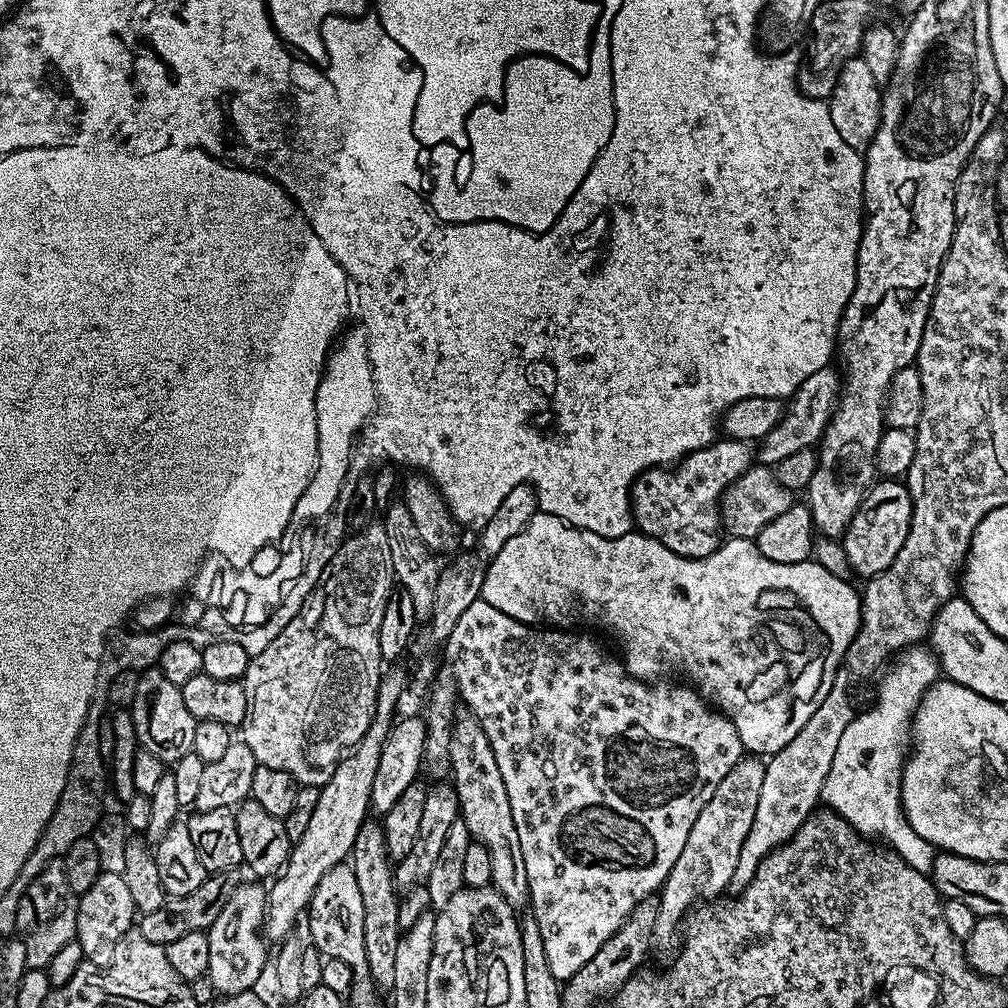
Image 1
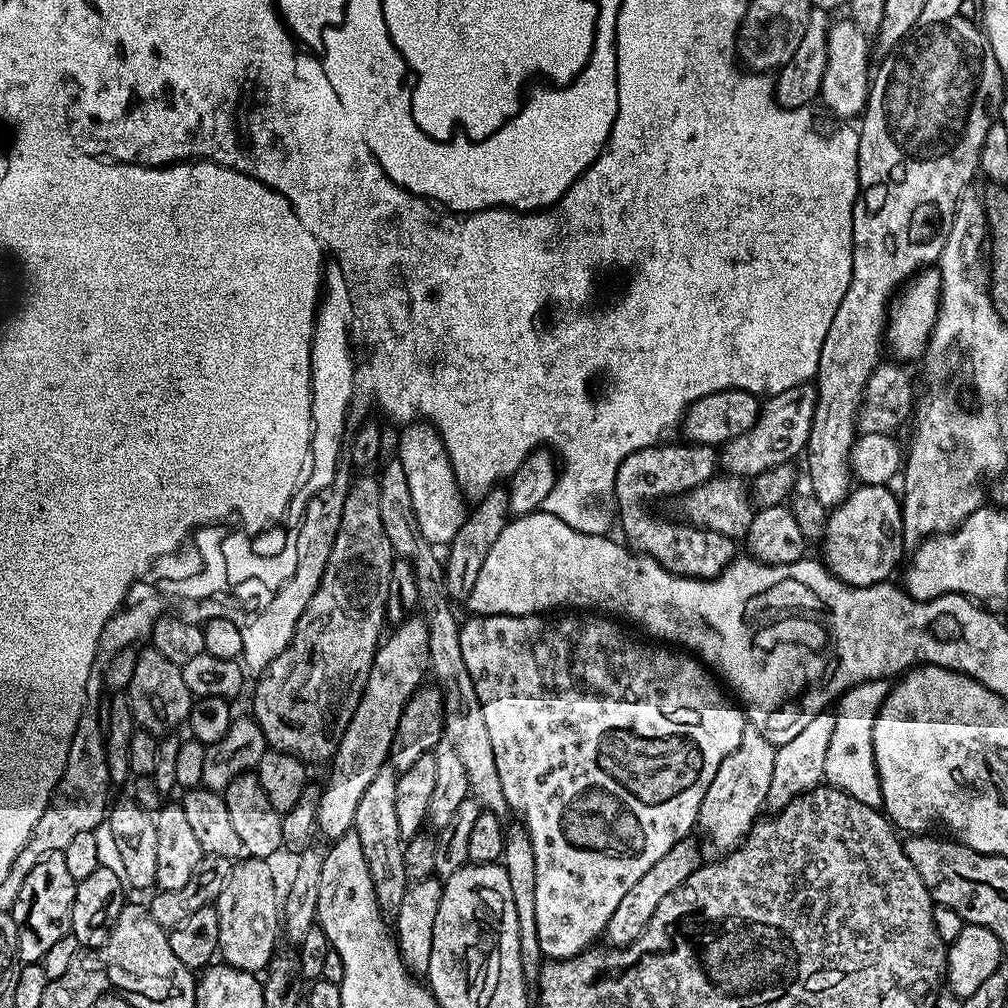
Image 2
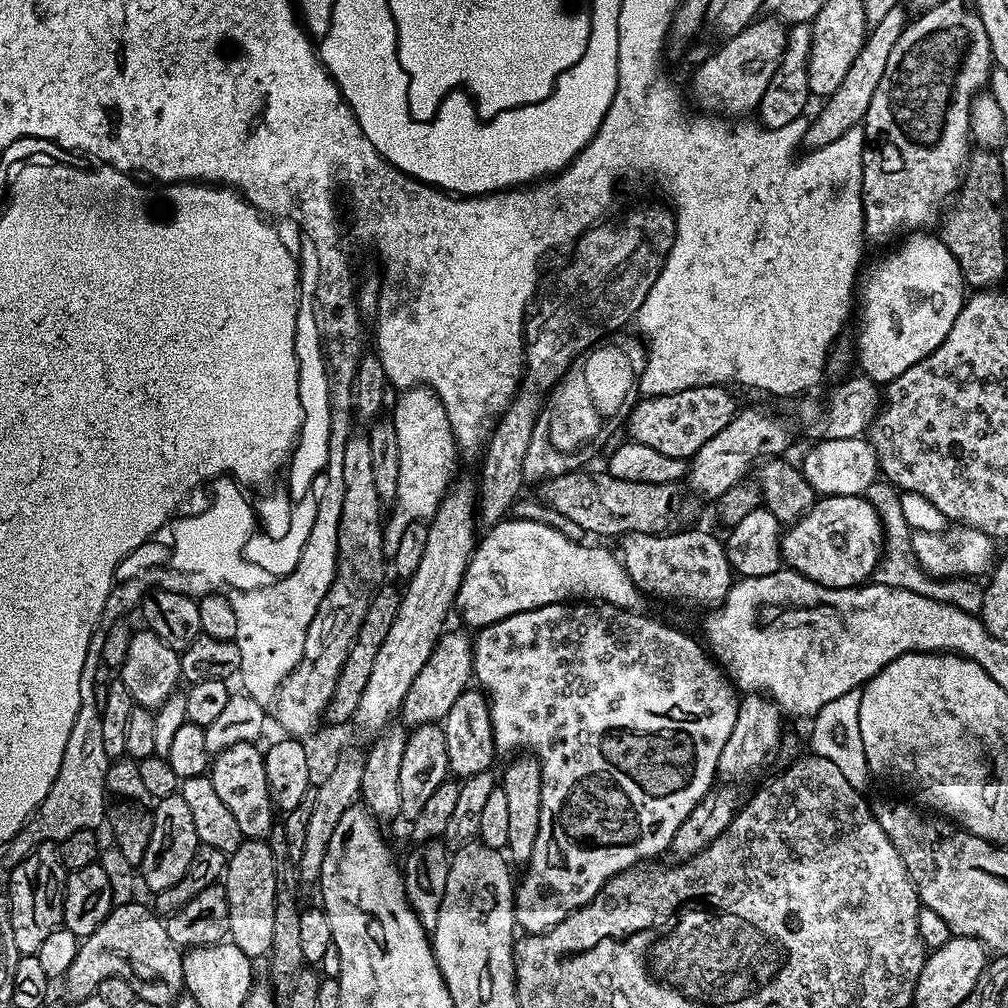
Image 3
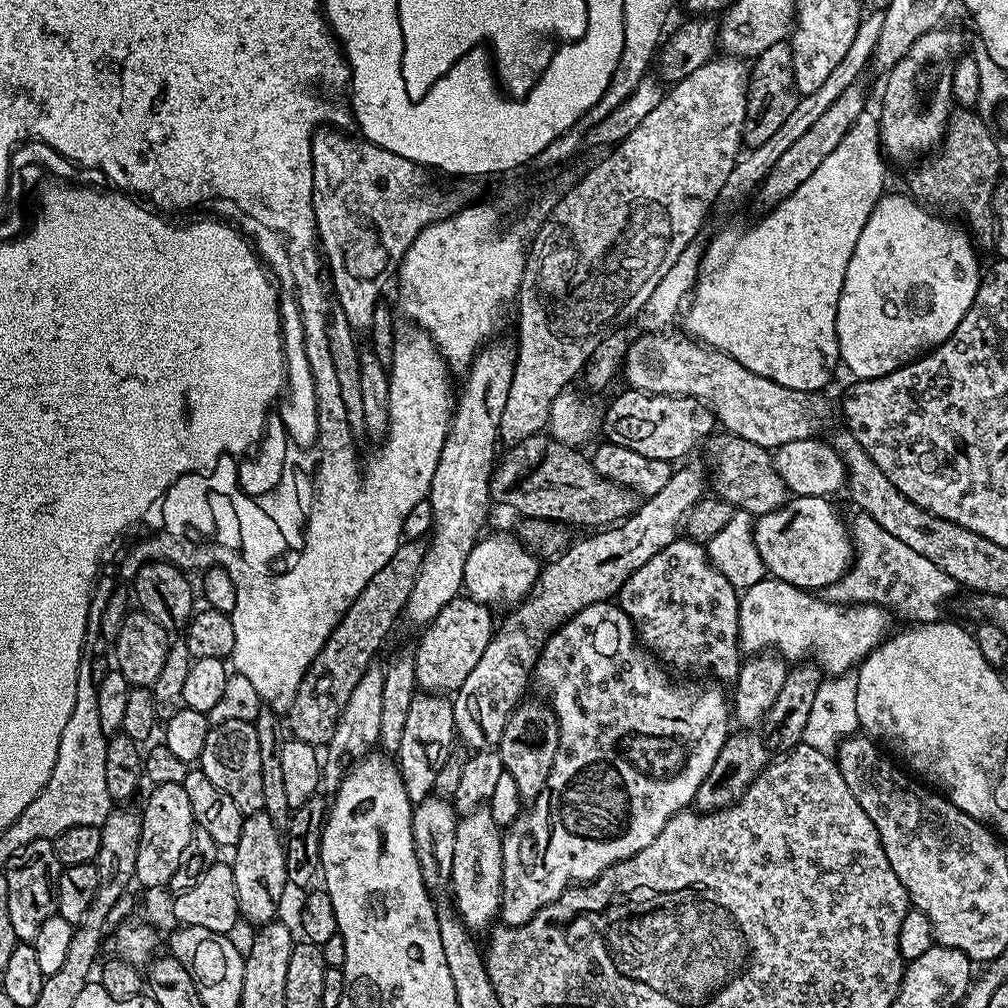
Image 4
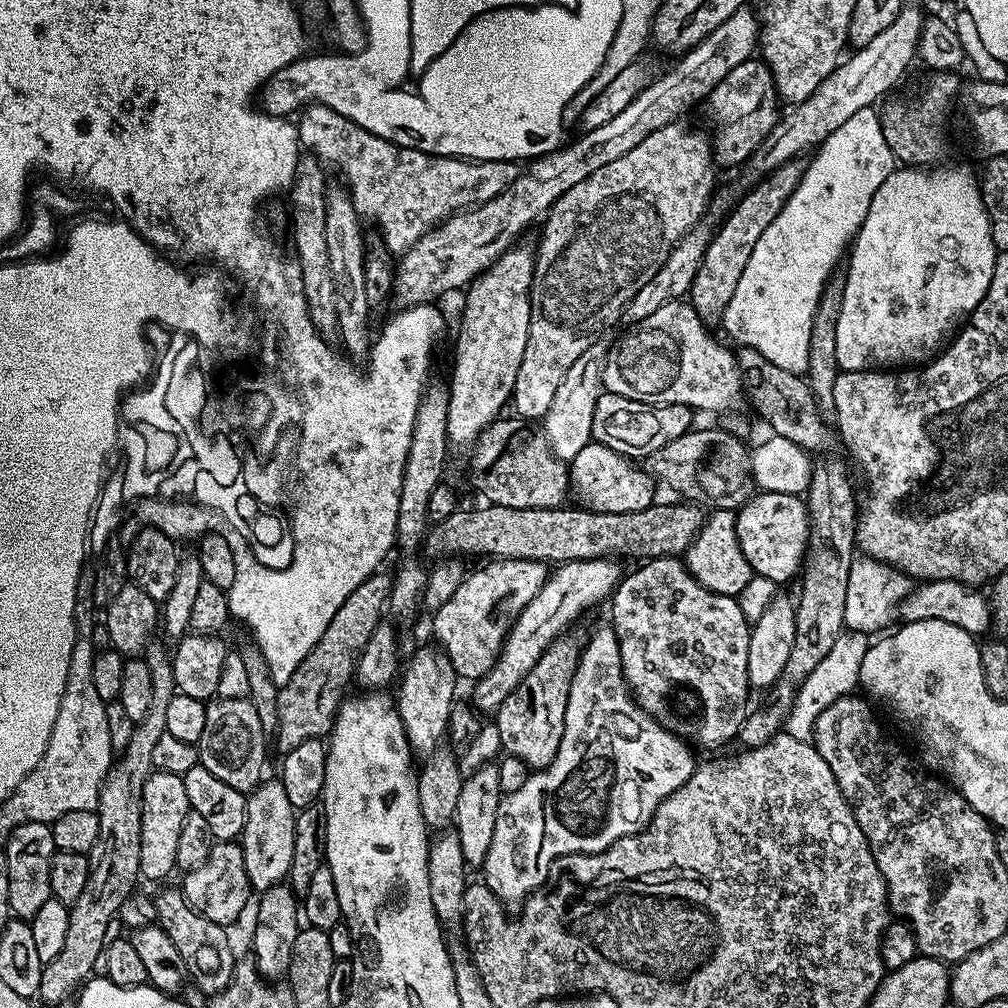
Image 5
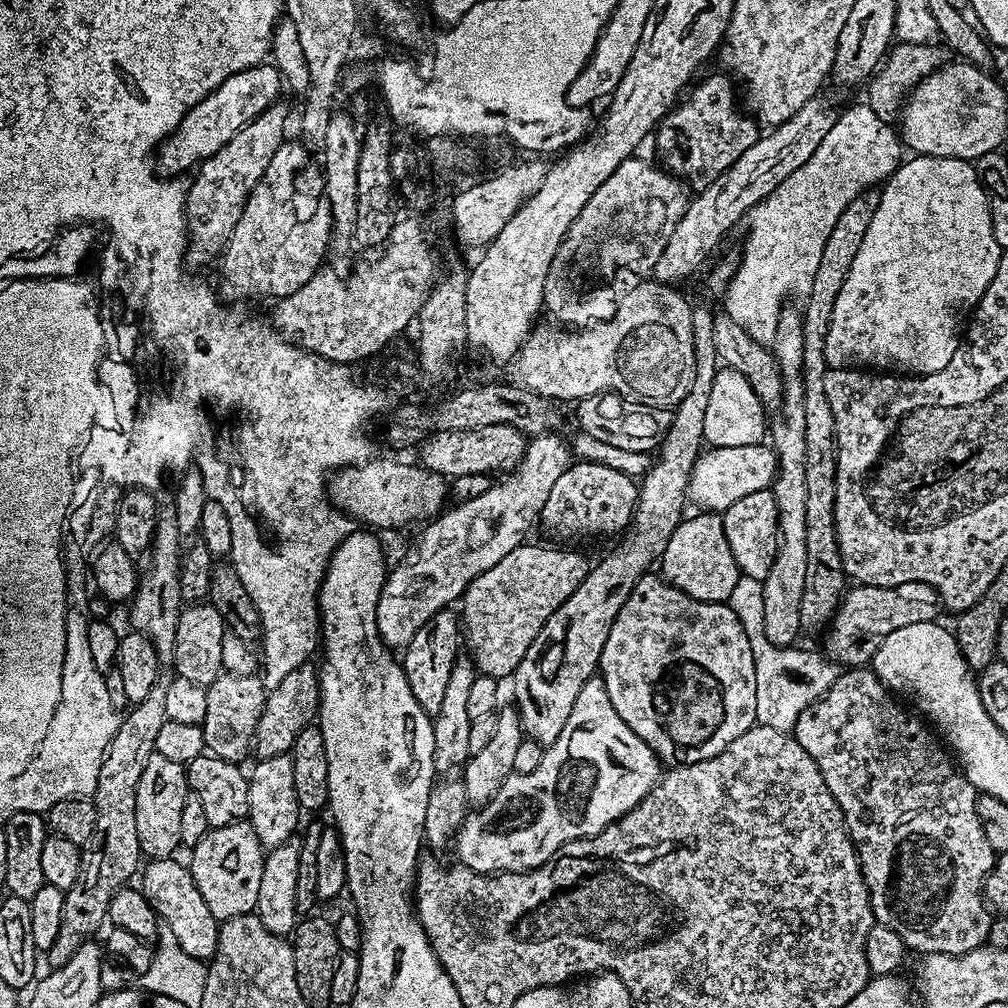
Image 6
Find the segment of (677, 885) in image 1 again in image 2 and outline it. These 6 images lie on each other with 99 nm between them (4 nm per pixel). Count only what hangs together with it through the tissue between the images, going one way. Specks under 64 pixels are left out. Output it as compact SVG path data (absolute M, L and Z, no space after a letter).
M755 730L745 731L738 746L718 766L706 798L702 798L700 807L699 831L704 831L710 847L716 854L727 854L747 836L752 825L761 815L770 794L770 777L774 774L774 754L777 745L770 743Z

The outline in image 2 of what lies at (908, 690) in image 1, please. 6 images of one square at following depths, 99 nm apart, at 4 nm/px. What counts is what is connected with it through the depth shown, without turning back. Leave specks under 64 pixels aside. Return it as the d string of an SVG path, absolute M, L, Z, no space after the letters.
M867 680L840 697L834 708L834 734L830 734L830 746L826 749L824 780L863 804L872 804L880 798L880 779L876 773L872 745L874 718L886 695L885 689L880 687L881 681Z

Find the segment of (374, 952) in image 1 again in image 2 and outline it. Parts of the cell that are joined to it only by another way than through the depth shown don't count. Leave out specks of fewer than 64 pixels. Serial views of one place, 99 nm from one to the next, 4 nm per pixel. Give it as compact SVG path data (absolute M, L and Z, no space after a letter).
M391 766L378 770L378 774L374 774L374 782L366 786L366 794L362 794L362 802L358 802L358 810L354 814L354 830L358 834L358 842L362 842L362 854L366 854L370 882L374 884L381 913L388 918L395 917L398 906L402 906L402 894L406 894L409 886L403 861L406 841L400 836L398 813L394 806L394 802L398 802L397 775Z

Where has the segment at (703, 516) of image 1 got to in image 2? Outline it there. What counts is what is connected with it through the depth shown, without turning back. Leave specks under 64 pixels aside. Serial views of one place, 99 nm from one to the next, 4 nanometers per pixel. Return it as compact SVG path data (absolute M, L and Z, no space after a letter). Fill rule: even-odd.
M665 442L642 450L634 450L620 463L616 471L616 490L614 500L620 503L618 528L624 531L623 539L627 547L637 554L654 558L666 570L679 576L711 578L720 575L737 555L737 541L730 536L719 536L704 528L693 528L683 523L671 524L659 520L644 509L643 500L655 496L679 497L688 492L695 484L701 484L717 475L718 452L710 444L691 442ZM628 539L628 540L627 540ZM736 552L736 553L735 553Z

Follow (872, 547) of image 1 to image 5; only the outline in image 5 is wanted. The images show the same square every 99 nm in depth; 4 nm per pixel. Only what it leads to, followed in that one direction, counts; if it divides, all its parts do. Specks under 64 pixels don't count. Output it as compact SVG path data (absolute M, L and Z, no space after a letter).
M757 491L736 512L736 533L738 546L742 546L753 573L784 586L787 580L797 579L808 550L807 503L800 496L785 492Z

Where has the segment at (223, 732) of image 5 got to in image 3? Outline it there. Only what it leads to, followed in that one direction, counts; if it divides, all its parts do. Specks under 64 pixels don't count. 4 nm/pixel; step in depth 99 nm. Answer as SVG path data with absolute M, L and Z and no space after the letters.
M255 743L235 744L215 753L210 764L210 779L218 798L234 814L241 837L250 840L264 840L274 823L274 803L270 786L266 782L264 752L256 749Z

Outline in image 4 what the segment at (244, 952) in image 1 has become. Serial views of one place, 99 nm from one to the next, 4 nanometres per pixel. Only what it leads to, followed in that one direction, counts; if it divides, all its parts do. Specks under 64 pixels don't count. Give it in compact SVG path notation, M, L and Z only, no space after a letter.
M263 810L252 816L245 816L234 855L236 857L231 857L230 863L234 874L234 890L238 890L241 917L245 921L248 919L252 926L273 923L277 919L276 911L280 908L284 888L289 887L287 858L282 832L274 826L274 822Z

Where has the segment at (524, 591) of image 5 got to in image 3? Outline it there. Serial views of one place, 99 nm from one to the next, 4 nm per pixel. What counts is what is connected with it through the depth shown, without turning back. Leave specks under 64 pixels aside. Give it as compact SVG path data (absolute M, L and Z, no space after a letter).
M445 631L440 641L434 646L430 658L426 658L426 666L422 666L414 682L410 682L410 690L406 690L406 698L398 710L399 719L409 729L417 728L419 724L435 724L443 721L450 706L454 706L454 702L458 702L458 698L469 687L474 676L472 640L467 636L469 633L464 632Z

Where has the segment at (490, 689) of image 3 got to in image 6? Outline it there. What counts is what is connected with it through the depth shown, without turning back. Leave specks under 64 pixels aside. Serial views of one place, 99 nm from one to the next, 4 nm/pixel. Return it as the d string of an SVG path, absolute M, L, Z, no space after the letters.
M599 678L588 680L586 686L582 686L582 694L578 694L578 702L574 702L574 710L570 710L570 718L566 718L566 726L562 726L562 734L558 734L553 744L547 745L542 762L538 762L535 770L530 770L530 774L513 772L506 778L506 782L502 782L494 798L490 798L479 810L469 811L465 816L464 825L454 841L454 849L456 848L457 854L460 855L457 856L459 863L475 872L529 872L530 869L542 866L547 860L551 860L556 855L556 851L566 842L593 836L606 830L606 826L621 820L630 810L634 810L634 806L638 806L638 802L642 802L642 798L646 798L646 794L650 794L652 787L660 781L661 775L660 757L652 752L646 742L642 742L642 738L638 738L638 734L634 734L634 730L630 730L630 726L626 726L626 722L622 722L622 718L618 718L618 710L614 710L614 702L610 702L610 694L606 694L604 681Z

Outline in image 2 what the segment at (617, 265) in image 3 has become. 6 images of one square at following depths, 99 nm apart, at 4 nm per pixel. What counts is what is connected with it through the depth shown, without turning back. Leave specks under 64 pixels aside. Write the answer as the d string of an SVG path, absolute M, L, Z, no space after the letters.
M504 486L491 488L469 511L468 517L462 522L462 530L458 530L458 534L454 534L451 544L446 548L448 560L446 556L444 591L453 601L467 601L468 595L474 590L474 582L478 582L482 562L486 562L486 554L490 554L490 546L494 546L494 542L498 542L498 534L502 534L509 519L508 489Z

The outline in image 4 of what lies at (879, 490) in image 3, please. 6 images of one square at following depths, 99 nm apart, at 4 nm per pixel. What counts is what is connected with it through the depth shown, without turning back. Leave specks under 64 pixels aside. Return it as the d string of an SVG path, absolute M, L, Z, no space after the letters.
M857 511L853 520L850 520L850 531L853 541L853 562L845 575L838 582L821 591L821 599L832 604L874 604L889 610L902 606L900 612L904 616L914 618L917 623L937 623L941 619L942 606L950 599L960 585L944 570L927 561L922 554L917 554L910 546L895 538L888 530L883 530L878 522L874 521L865 512Z

